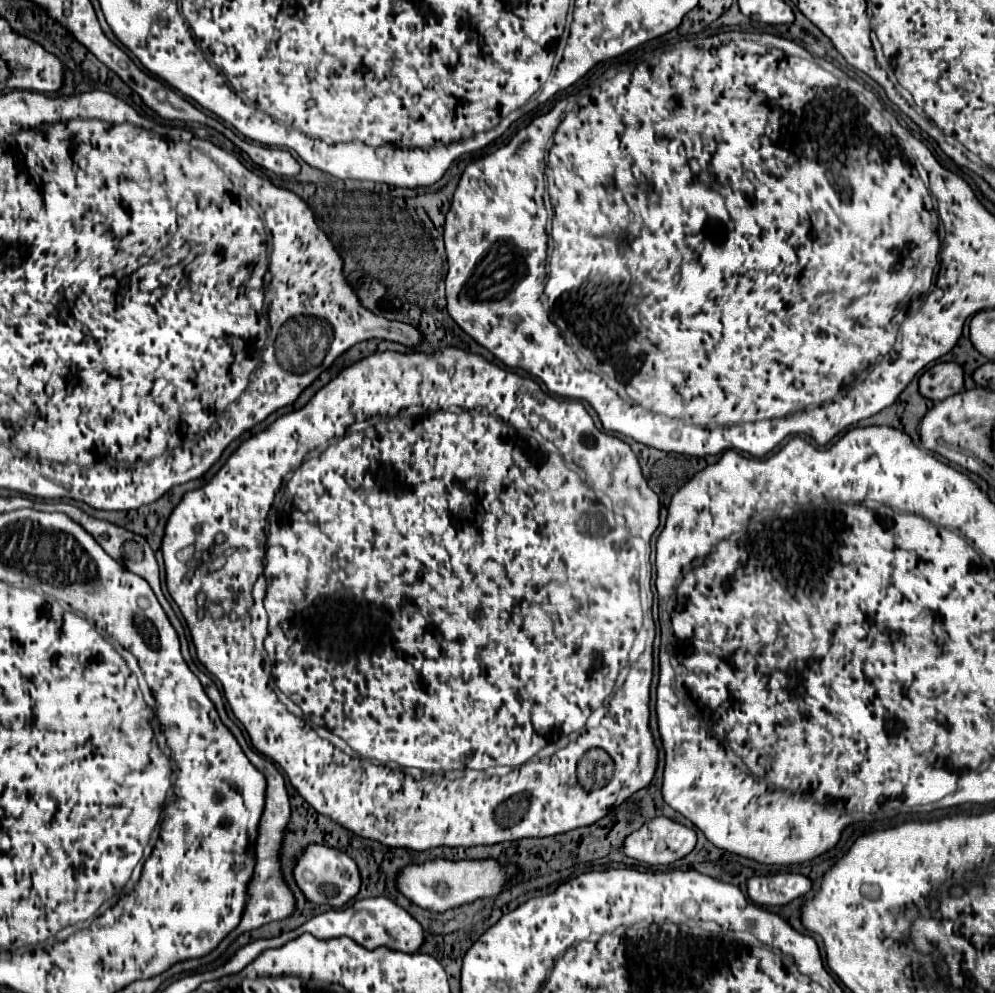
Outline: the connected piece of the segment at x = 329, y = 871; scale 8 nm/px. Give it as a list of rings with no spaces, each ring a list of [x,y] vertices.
[[[307,844],[301,850],[301,854],[295,860],[293,878],[309,902],[327,904],[333,908],[347,904],[359,892],[359,886],[361,886],[361,876],[359,876],[359,870],[353,858],[325,844]]]

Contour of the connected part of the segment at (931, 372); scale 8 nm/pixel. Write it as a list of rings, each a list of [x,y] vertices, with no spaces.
[[[941,362],[931,366],[919,378],[919,394],[927,400],[939,402],[963,390],[963,368],[955,362]]]

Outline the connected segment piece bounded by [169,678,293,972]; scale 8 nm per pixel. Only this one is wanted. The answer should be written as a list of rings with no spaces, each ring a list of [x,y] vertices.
[[[203,678],[203,684],[205,684],[207,696],[211,698],[211,702],[215,704],[215,708],[219,710],[219,716],[221,716],[223,724],[225,724],[225,726],[233,732],[233,736],[239,740],[239,744],[241,744],[245,756],[251,760],[251,764],[257,766],[257,770],[265,776],[265,780],[267,780],[267,790],[265,790],[265,812],[263,812],[263,816],[261,816],[261,832],[257,834],[257,844],[255,844],[253,880],[249,880],[249,900],[247,900],[247,904],[245,904],[245,912],[243,912],[243,916],[241,916],[241,924],[239,924],[209,956],[197,958],[197,960],[195,960],[195,958],[183,960],[183,962],[177,962],[173,968],[169,968],[169,970],[181,970],[181,972],[191,972],[191,970],[195,970],[195,968],[199,968],[199,966],[203,966],[203,964],[215,960],[219,954],[225,952],[225,948],[227,948],[239,934],[249,932],[249,930],[253,930],[253,928],[259,928],[259,926],[263,926],[263,924],[267,924],[267,922],[279,920],[279,910],[281,910],[279,898],[291,898],[291,900],[293,900],[293,896],[291,896],[287,884],[283,882],[283,876],[281,876],[281,870],[279,870],[279,858],[277,858],[279,848],[281,848],[281,840],[283,840],[283,832],[285,832],[285,826],[287,826],[289,816],[291,816],[291,814],[289,814],[289,812],[291,812],[291,810],[289,810],[289,796],[287,796],[287,790],[285,790],[285,780],[283,780],[283,776],[279,774],[279,770],[273,766],[273,762],[267,760],[265,756],[261,756],[257,750],[253,750],[253,748],[247,744],[245,736],[241,734],[239,726],[235,726],[235,724],[229,720],[229,716],[227,716],[227,712],[225,712],[225,706],[223,706],[223,700],[221,700],[221,694],[219,694],[219,690],[215,688],[215,684],[213,684],[209,678]]]

